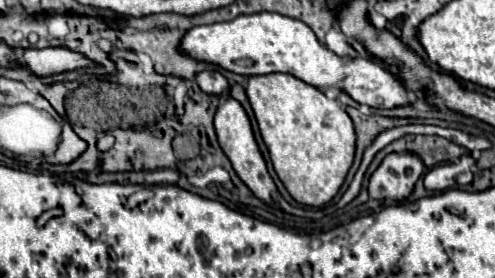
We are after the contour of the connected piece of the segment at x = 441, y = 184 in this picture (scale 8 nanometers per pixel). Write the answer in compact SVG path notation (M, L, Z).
M464 155L458 164L438 164L428 170L424 176L424 186L428 190L450 190L454 186L464 186L470 184L473 180L473 174L470 170L471 165L475 163L474 158L470 155Z

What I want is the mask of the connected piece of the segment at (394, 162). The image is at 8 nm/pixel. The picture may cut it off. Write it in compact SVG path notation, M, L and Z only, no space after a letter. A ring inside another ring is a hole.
M392 152L370 176L368 192L378 200L404 200L422 174L422 158L414 152Z

